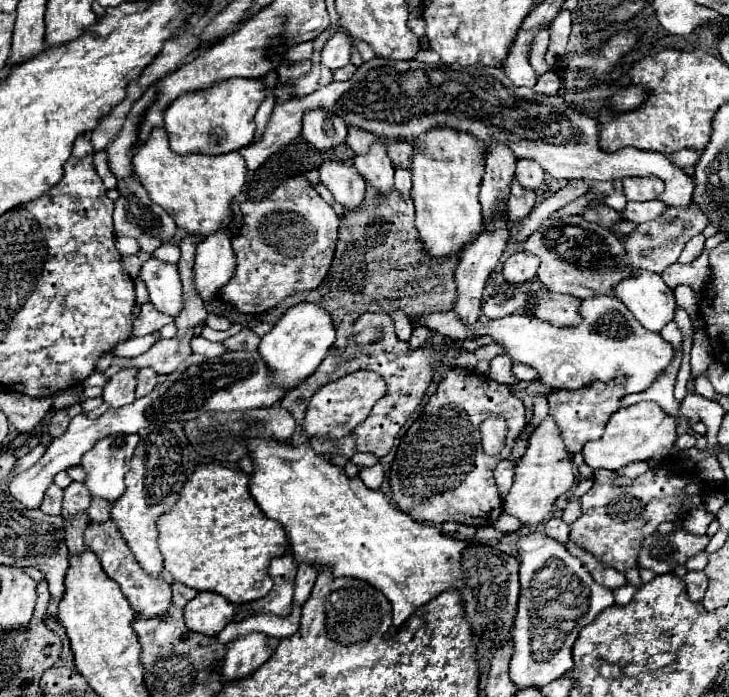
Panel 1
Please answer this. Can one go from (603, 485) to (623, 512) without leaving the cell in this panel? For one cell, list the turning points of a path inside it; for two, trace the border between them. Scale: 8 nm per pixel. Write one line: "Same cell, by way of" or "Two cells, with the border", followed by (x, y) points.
Same cell, by way of (618, 497)

